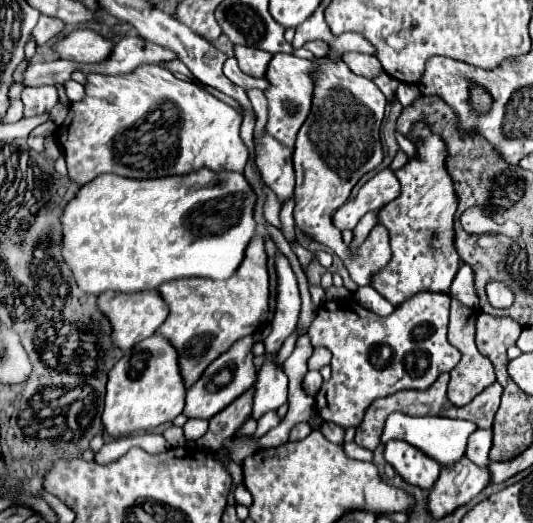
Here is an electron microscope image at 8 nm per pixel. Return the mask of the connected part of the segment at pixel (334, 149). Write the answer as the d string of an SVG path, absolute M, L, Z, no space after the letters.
M313 58L313 108L309 112L309 120L305 120L305 124L299 128L297 134L294 151L293 151L293 167L295 172L295 226L305 232L305 236L309 236L315 242L321 244L333 244L333 252L345 264L345 268L349 270L353 282L357 286L369 286L373 276L385 268L385 262L391 258L391 246L389 246L389 232L387 229L376 224L370 234L360 245L356 252L351 252L349 246L342 239L342 233L333 226L331 216L337 208L341 208L341 204L347 202L353 186L357 184L357 180L365 174L375 170L381 162L383 162L383 150L381 150L381 142L379 142L379 128L383 122L383 112L385 112L385 96L381 94L381 90L363 76L357 76L353 72L349 72L347 64L343 60L333 60L333 58Z

